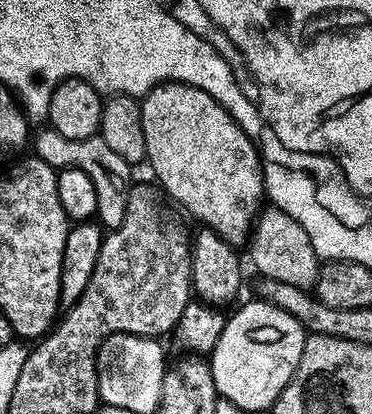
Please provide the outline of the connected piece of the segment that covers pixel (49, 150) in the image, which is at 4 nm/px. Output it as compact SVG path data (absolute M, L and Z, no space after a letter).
M49 127L42 128L39 133L37 130L32 137L33 156L51 165L55 171L60 169L79 169L80 171L84 171L84 175L88 175L88 179L92 179L92 184L96 186L97 220L107 230L120 227L120 223L124 223L124 215L128 207L128 195L130 194L132 181L132 178L130 178L132 166L124 159L120 159L120 155L116 155L116 151L111 151L108 148L108 143L104 143L102 137L64 139L64 135L60 135L60 131Z

